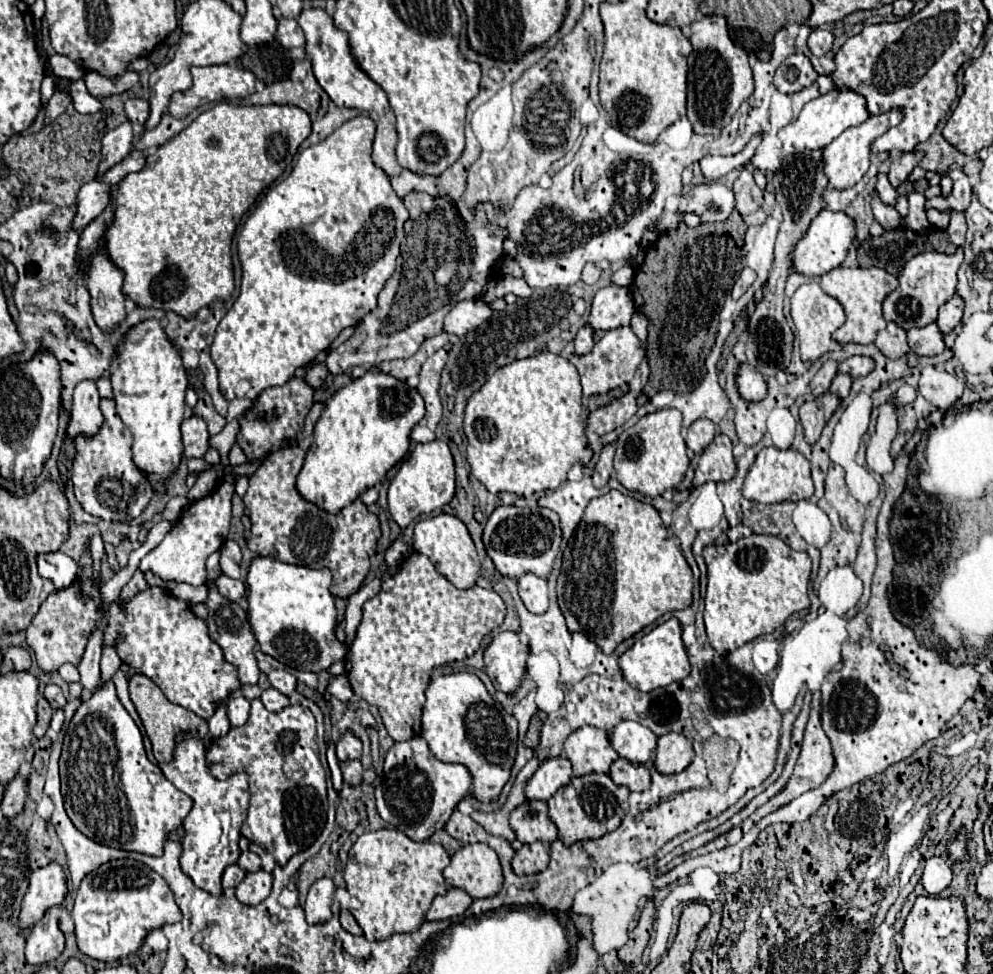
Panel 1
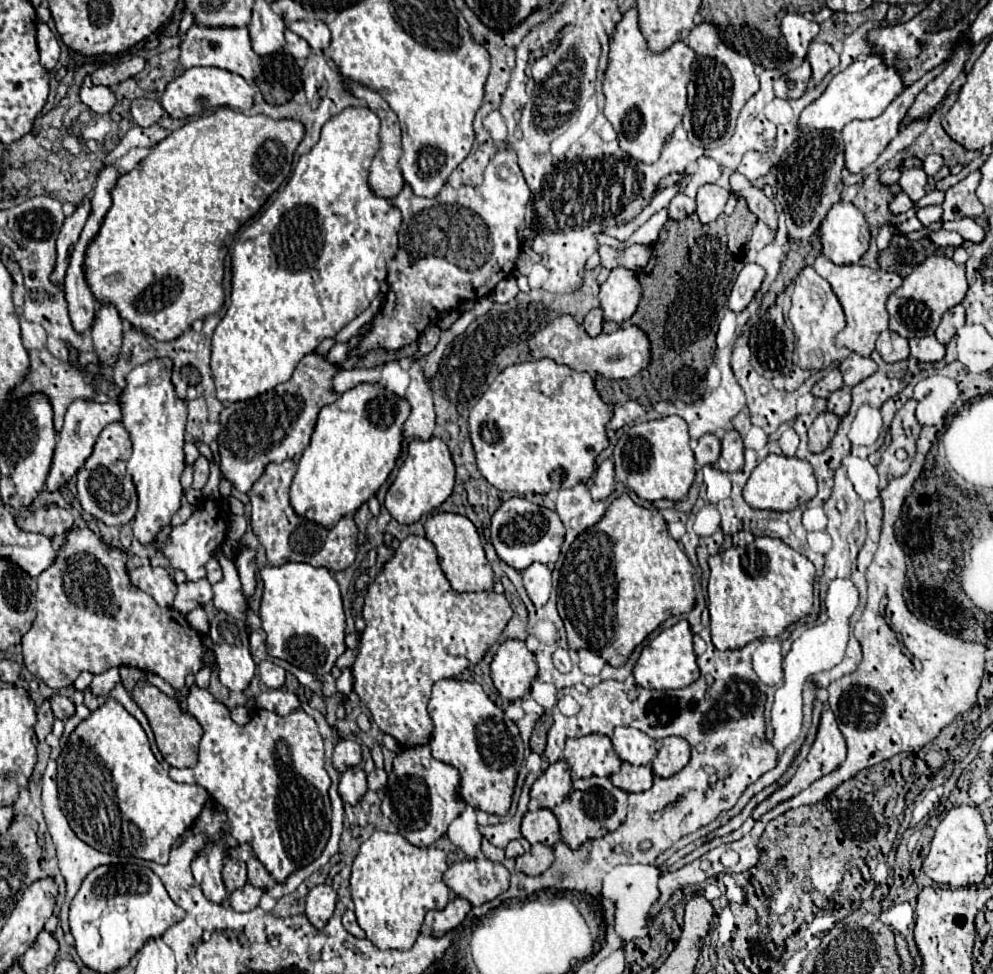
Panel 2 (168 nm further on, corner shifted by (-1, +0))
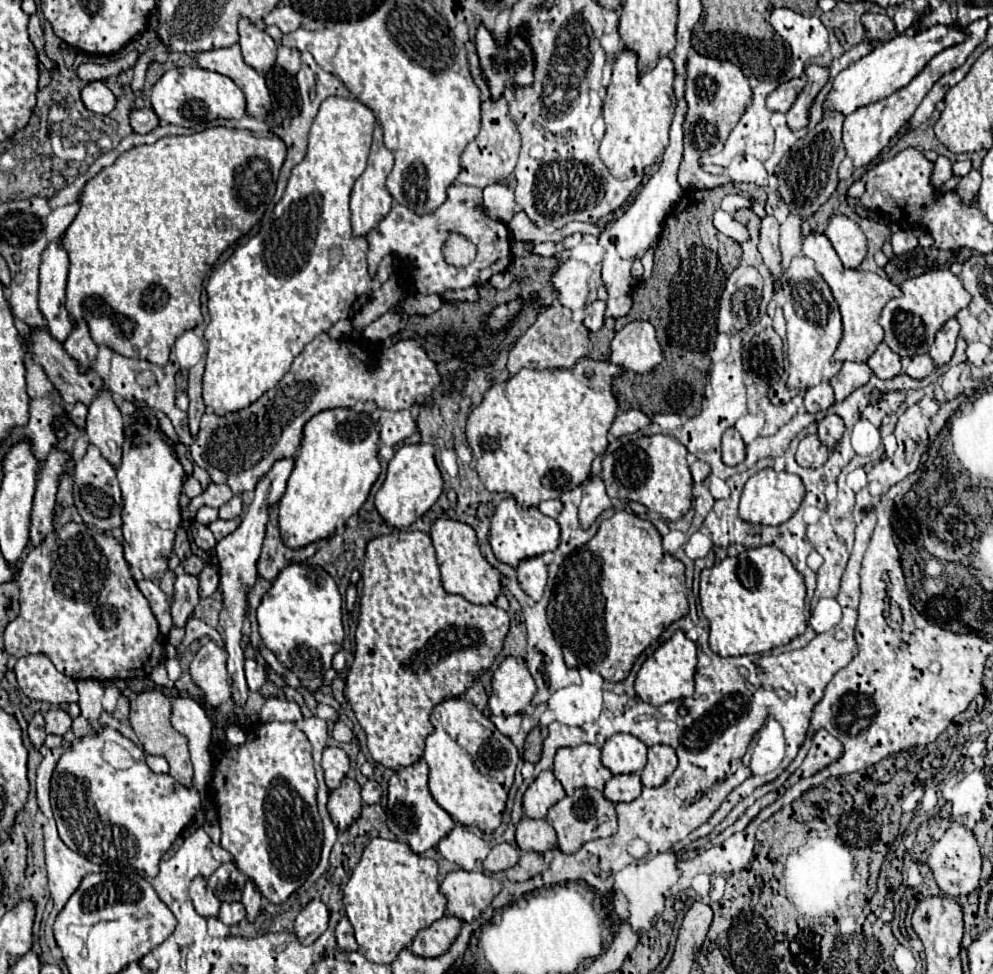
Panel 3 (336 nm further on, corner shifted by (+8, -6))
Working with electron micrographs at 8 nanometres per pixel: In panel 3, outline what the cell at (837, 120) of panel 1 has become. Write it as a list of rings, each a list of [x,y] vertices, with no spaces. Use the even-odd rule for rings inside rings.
[[[934,25],[926,31],[908,31],[898,35],[896,39],[888,41],[882,49],[874,49],[866,57],[858,59],[856,63],[848,65],[844,71],[838,73],[834,79],[832,91],[826,95],[822,109],[824,111],[838,111],[842,115],[850,115],[862,105],[872,105],[874,101],[882,101],[896,93],[898,89],[906,87],[922,69],[924,65],[940,51],[946,47],[952,47],[956,43],[962,43],[966,39],[966,33],[958,27],[944,27],[944,25]]]

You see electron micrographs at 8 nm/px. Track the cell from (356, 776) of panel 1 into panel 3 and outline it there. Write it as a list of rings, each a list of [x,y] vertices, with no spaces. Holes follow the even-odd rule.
[[[344,777],[340,787],[330,791],[328,799],[328,813],[334,825],[338,829],[346,829],[360,815],[360,807],[362,807],[360,785],[354,779]]]

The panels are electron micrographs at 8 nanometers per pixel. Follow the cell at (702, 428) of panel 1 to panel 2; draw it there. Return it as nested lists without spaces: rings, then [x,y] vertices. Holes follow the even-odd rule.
[[[703,435],[701,439],[695,441],[693,453],[695,453],[695,459],[701,467],[713,465],[719,459],[719,453],[721,453],[721,441],[715,435]]]

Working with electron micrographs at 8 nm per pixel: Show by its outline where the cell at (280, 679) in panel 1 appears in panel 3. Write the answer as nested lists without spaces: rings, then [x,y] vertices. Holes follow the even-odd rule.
[[[246,659],[244,671],[246,671],[246,681],[248,681],[250,691],[260,691],[260,687],[266,683],[266,671],[264,671],[264,667],[258,665],[252,659]]]

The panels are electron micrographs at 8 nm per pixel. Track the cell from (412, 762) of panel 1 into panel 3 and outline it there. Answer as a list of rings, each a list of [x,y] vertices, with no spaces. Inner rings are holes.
[[[424,759],[394,771],[388,781],[388,829],[396,835],[398,841],[406,843],[414,853],[424,853],[438,845],[438,841],[454,829],[452,817],[432,799],[428,791],[428,765]]]

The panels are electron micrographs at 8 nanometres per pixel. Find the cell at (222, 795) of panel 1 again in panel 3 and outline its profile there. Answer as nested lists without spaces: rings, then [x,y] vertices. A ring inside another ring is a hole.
[[[194,877],[190,883],[190,899],[194,903],[194,909],[202,915],[202,917],[214,917],[218,915],[220,909],[220,901],[214,897],[212,889],[208,887],[204,877]]]

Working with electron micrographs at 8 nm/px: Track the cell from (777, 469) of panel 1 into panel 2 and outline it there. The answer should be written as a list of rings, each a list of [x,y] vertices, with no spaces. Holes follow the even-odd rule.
[[[767,455],[751,473],[743,487],[743,497],[753,509],[773,509],[773,511],[793,511],[817,495],[817,481],[811,465],[799,457]]]

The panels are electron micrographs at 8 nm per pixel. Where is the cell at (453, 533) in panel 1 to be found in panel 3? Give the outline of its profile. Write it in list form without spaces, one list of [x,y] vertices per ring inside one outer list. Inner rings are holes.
[[[436,519],[430,527],[430,539],[436,549],[438,567],[442,573],[442,585],[452,595],[462,595],[472,603],[488,605],[494,603],[496,595],[500,593],[500,573],[480,555],[476,533],[470,525],[452,521],[452,519]]]

